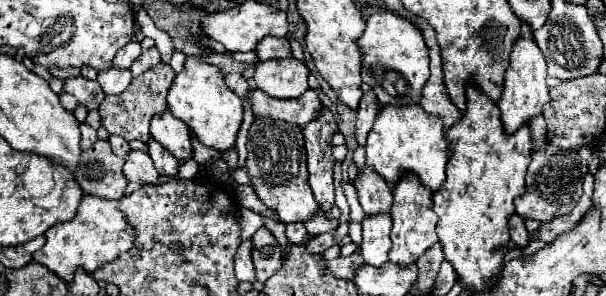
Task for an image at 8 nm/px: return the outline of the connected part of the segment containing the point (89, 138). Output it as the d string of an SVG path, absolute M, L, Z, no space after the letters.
M80 124L80 130L82 130L82 140L80 140L80 144L82 144L82 148L86 150L86 148L90 148L90 146L98 140L98 136L96 136L96 130L90 128L88 124Z

